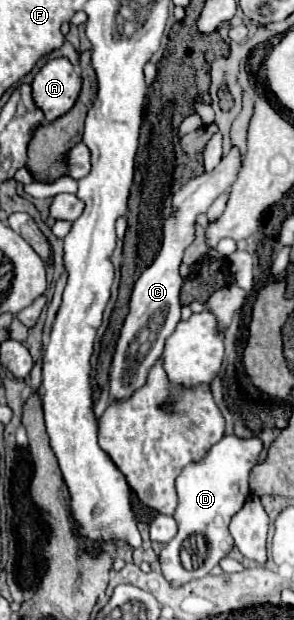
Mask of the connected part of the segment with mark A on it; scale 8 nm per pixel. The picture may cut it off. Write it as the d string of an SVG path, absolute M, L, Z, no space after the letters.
M50 59L38 71L38 75L32 81L32 97L34 97L36 107L44 113L46 123L52 123L54 119L66 115L74 107L74 103L78 99L78 93L80 93L80 75L68 59Z

